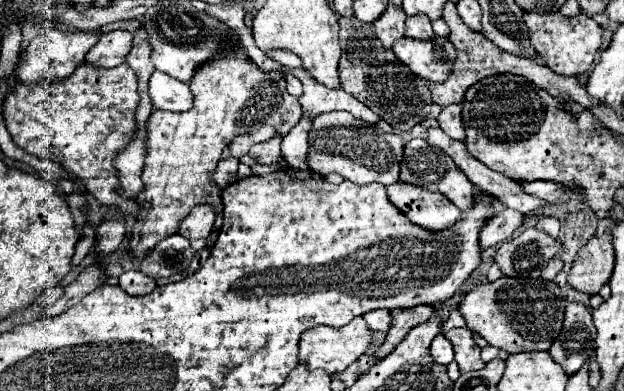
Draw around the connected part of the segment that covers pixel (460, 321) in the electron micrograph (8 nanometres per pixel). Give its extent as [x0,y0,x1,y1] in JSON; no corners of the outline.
[442,310,466,334]

